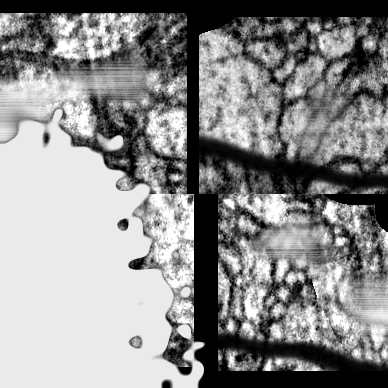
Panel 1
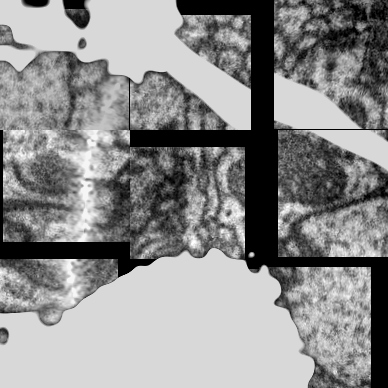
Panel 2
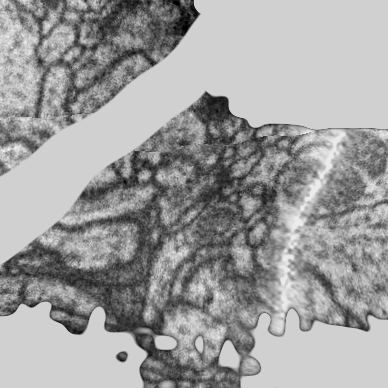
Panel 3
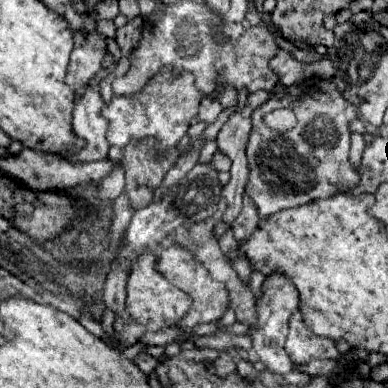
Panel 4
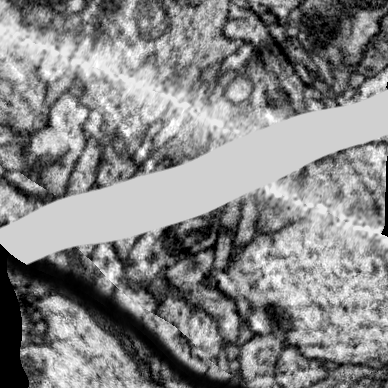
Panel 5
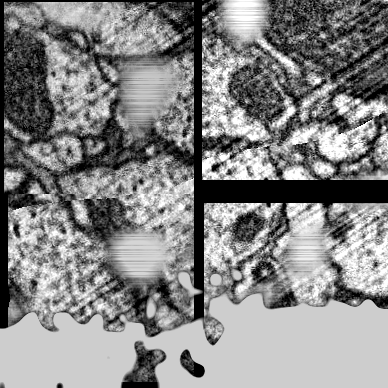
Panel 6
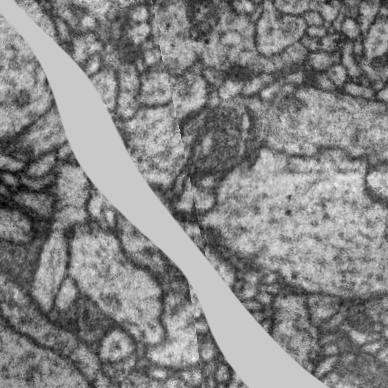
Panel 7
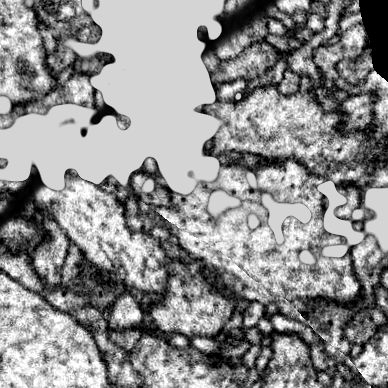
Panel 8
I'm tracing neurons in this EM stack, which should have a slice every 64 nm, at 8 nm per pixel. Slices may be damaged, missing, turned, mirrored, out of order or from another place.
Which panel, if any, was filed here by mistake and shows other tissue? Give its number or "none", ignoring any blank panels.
6

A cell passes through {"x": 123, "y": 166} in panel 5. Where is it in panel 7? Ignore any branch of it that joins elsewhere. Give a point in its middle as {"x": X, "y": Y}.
{"x": 141, "y": 248}

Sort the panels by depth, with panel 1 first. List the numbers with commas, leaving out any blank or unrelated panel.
1, 2, 3, 4, 5, 7, 8

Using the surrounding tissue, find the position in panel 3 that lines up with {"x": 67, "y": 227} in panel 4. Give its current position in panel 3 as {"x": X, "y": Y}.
{"x": 99, "y": 257}

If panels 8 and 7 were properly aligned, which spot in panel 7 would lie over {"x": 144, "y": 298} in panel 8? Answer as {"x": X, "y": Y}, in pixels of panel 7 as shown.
{"x": 138, "y": 336}

